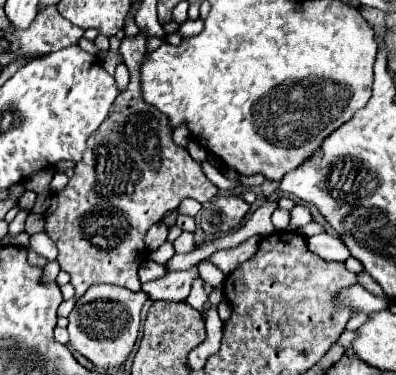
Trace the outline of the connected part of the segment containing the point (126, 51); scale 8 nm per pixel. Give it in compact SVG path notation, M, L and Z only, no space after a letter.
M140 33L138 37L126 37L120 45L120 53L102 53L102 65L104 69L114 75L114 67L124 59L128 71L130 71L130 83L128 87L116 97L110 115L100 125L100 129L88 139L86 151L82 155L82 161L76 163L74 175L70 177L68 185L52 193L50 207L46 211L46 233L58 247L58 263L62 271L70 273L70 283L76 289L74 299L80 299L90 285L96 283L110 283L120 285L132 291L140 291L140 279L138 279L138 267L148 257L144 235L146 231L158 223L166 211L176 209L184 197L194 197L200 203L206 203L218 193L218 187L208 181L208 177L202 173L200 165L190 157L190 153L176 145L172 141L172 125L170 119L156 109L154 105L146 103L142 97L142 77L140 67L146 59L146 37Z

